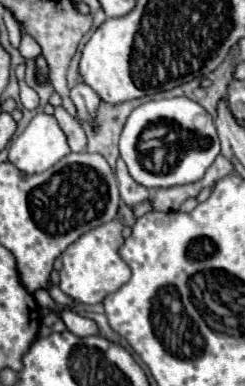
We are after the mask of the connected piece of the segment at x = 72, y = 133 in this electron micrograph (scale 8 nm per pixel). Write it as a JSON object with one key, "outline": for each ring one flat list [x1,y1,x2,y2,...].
{"outline":[[63,106,55,108,55,118,59,118,59,124,63,126,63,130,65,130,67,138,69,138,71,150,73,152,83,152,85,146,87,146,87,138,85,138,83,128,79,126,79,122,75,118,71,118]]}

